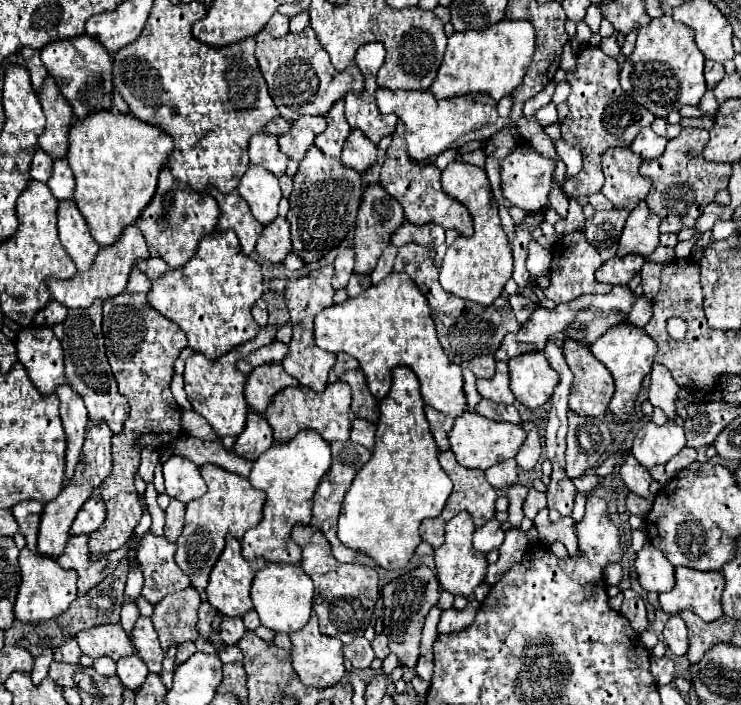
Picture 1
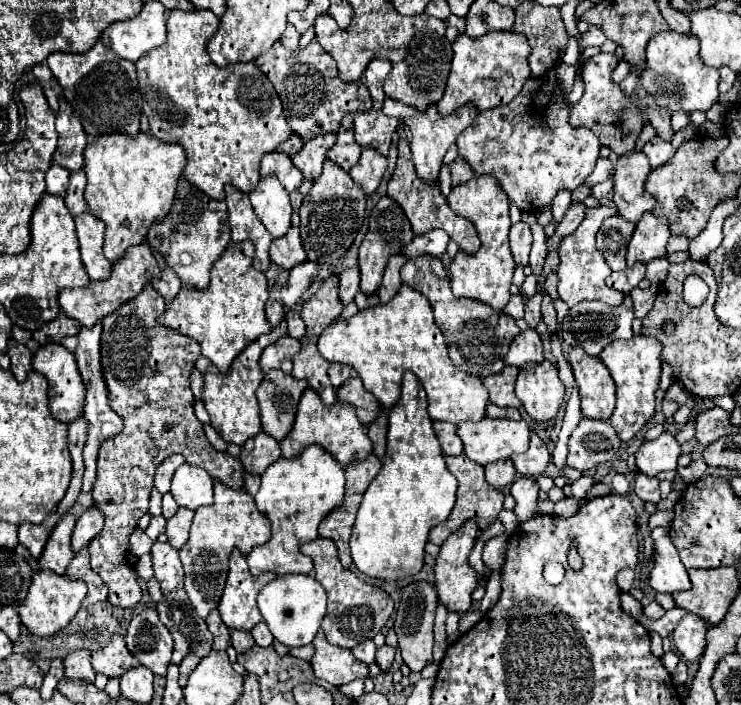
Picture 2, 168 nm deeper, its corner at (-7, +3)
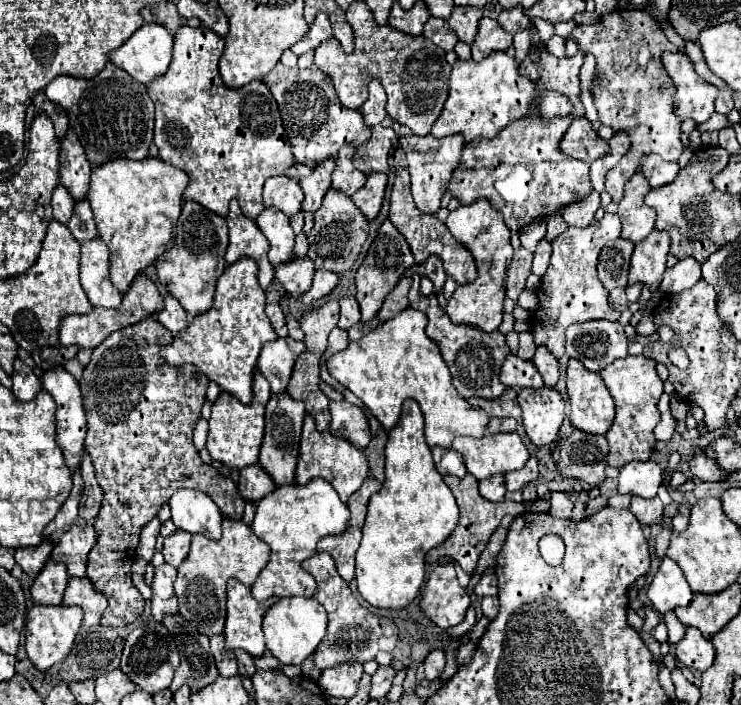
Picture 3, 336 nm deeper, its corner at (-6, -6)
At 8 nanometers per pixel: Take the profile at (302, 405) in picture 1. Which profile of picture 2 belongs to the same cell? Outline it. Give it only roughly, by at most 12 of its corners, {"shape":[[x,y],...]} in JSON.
{"shape":[[307,388],[285,458],[317,444],[343,468],[363,462],[371,440],[349,404],[323,406]]}

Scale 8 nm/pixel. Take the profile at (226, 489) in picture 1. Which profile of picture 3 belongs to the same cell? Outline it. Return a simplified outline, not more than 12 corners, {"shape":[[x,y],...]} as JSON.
{"shape":[[222,521],[192,535],[174,591],[198,633],[224,631],[226,581],[252,585],[268,545]]}

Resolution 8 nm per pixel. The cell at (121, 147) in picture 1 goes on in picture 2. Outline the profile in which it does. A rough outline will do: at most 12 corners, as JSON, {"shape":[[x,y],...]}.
{"shape":[[97,136],[85,200],[111,264],[169,214],[179,144]]}

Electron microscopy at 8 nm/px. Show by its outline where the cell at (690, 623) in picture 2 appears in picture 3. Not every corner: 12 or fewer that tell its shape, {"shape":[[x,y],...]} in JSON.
{"shape":[[686,627],[676,659],[706,671],[714,647],[698,629]]}

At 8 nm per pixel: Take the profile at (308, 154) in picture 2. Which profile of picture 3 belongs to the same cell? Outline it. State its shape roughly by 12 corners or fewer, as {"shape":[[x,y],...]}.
{"shape":[[328,157],[300,177],[304,211],[316,211],[330,189],[336,159]]}

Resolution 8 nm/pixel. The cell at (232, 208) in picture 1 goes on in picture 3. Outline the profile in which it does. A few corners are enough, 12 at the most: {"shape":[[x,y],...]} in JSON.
{"shape":[[230,201],[226,263],[252,257],[258,283],[268,289],[274,267],[268,241],[252,219]]}

